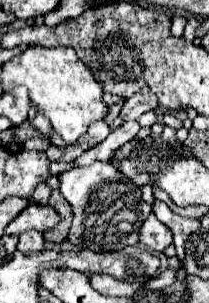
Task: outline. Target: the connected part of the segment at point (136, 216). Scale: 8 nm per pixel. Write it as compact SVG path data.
M96 161L90 167L74 167L60 173L60 193L74 211L68 241L74 247L90 249L94 253L122 251L124 247L136 245L140 227L152 211L142 199L140 189L128 177L124 177L110 163L102 161Z

